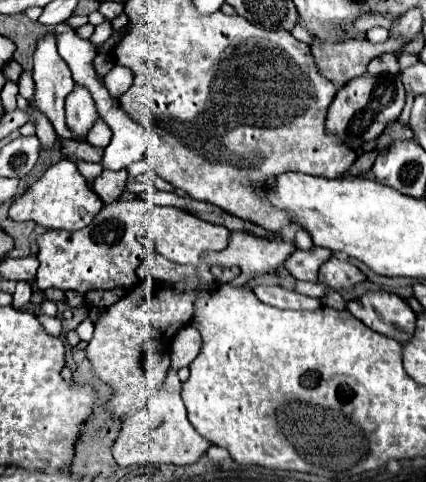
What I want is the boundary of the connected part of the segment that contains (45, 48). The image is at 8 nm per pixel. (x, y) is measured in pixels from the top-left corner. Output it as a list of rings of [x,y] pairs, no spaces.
[[[46,34],[40,42],[38,48],[34,52],[34,82],[36,82],[36,94],[34,94],[34,104],[50,118],[56,134],[64,140],[78,140],[78,136],[74,136],[70,132],[70,128],[66,128],[66,116],[64,116],[64,98],[68,92],[72,92],[74,88],[74,80],[70,74],[68,64],[62,60],[62,56],[58,54],[56,48],[56,38],[54,34]]]

